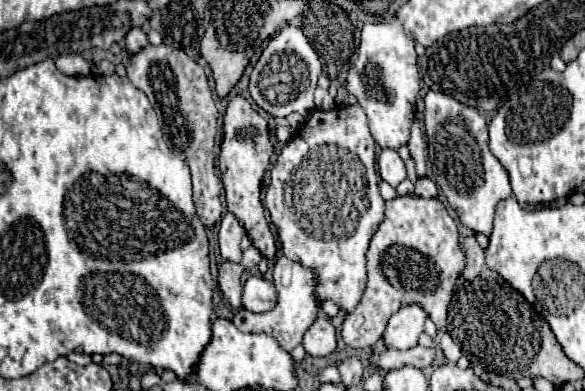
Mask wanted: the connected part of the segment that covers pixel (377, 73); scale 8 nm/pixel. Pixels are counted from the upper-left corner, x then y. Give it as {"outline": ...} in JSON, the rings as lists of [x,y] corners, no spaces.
{"outline":[[[393,16],[385,22],[365,22],[361,28],[361,44],[357,60],[347,76],[347,92],[357,98],[357,104],[369,118],[373,140],[381,148],[399,150],[409,142],[411,126],[417,112],[421,78],[417,70],[415,40],[403,30],[401,22]]]}

